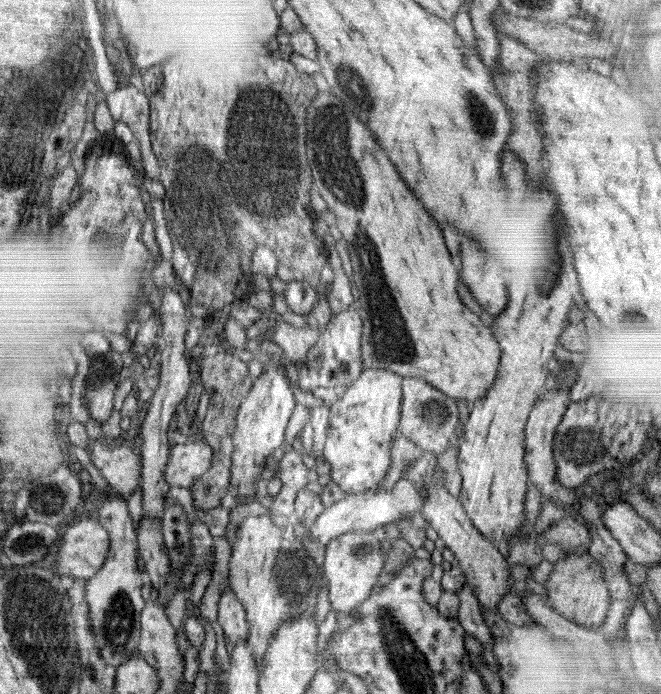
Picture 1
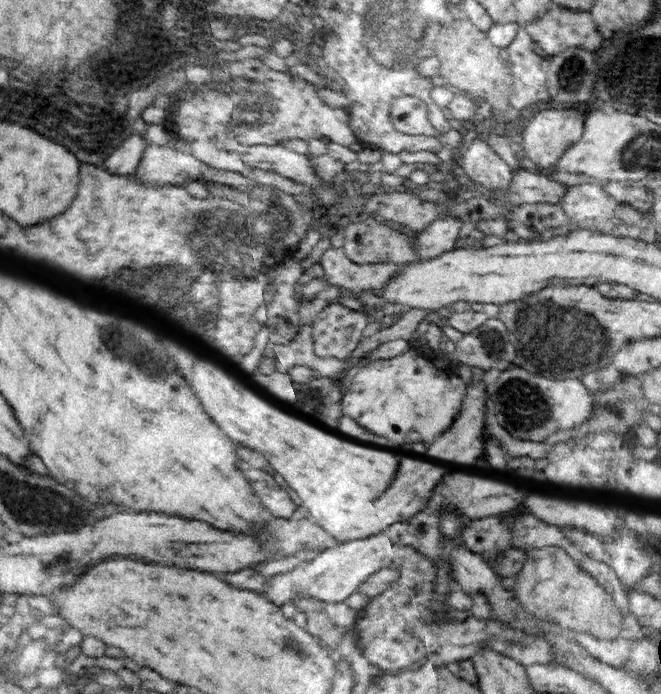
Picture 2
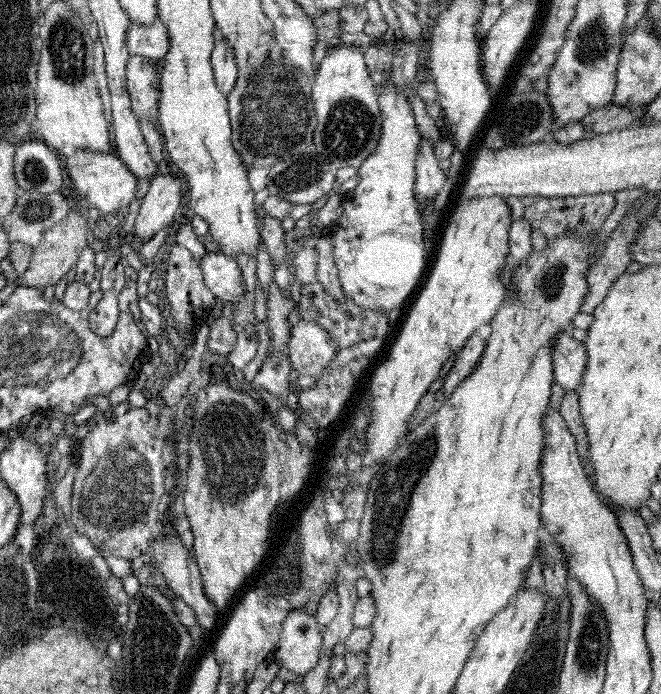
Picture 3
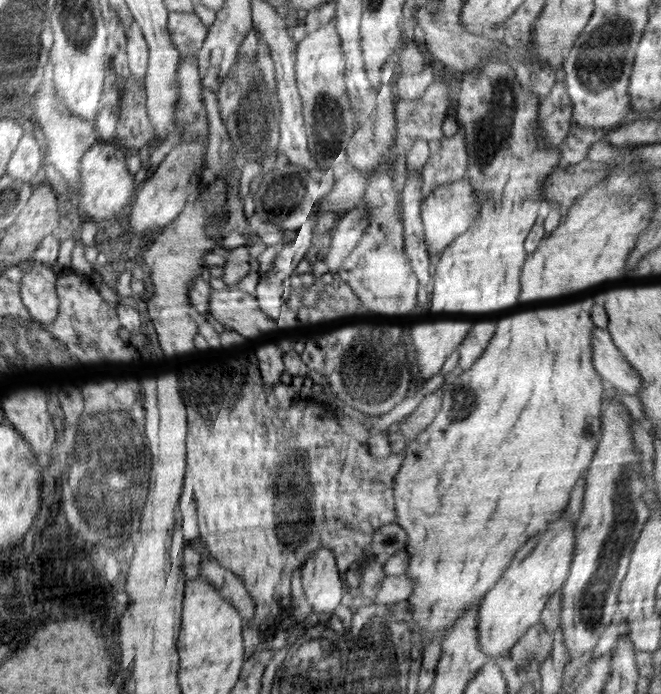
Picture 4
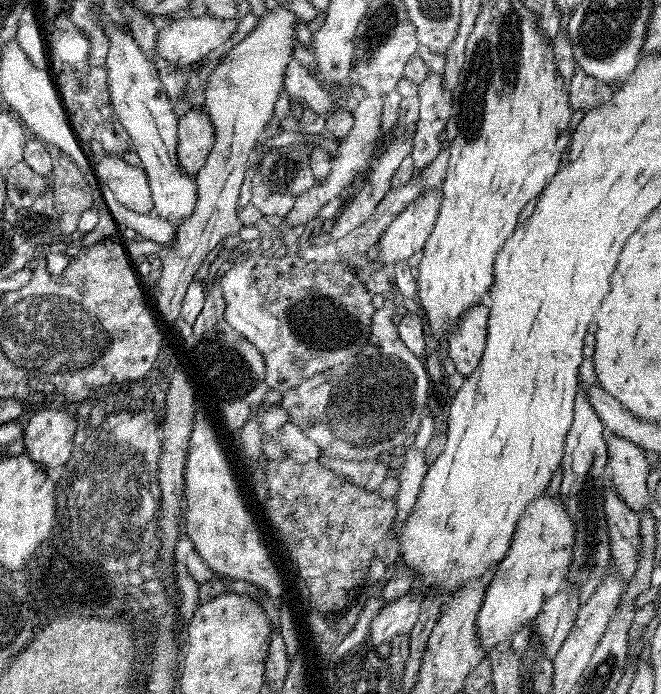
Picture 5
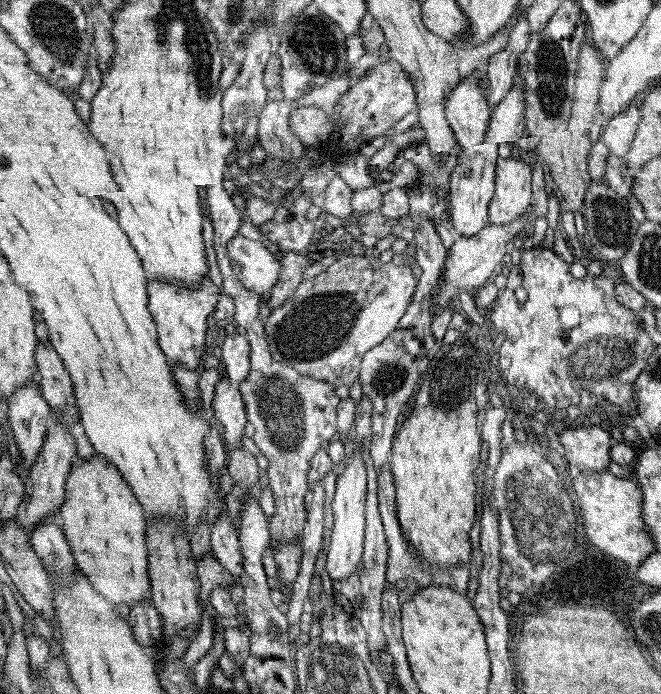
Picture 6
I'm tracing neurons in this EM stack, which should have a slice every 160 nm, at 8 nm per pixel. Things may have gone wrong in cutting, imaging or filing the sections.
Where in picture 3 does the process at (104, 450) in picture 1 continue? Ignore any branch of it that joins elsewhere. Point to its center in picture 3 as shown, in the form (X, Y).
(165, 196)

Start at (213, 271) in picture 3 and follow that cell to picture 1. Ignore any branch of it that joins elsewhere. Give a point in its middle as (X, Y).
(188, 460)

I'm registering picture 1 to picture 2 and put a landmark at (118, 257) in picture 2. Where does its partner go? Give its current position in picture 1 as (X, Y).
(216, 118)

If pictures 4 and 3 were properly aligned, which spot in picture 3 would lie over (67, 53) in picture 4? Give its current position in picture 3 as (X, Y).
(50, 61)

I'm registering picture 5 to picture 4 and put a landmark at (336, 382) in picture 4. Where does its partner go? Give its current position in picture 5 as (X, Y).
(324, 413)

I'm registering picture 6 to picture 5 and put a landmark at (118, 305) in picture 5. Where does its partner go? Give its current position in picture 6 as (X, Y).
(543, 324)

